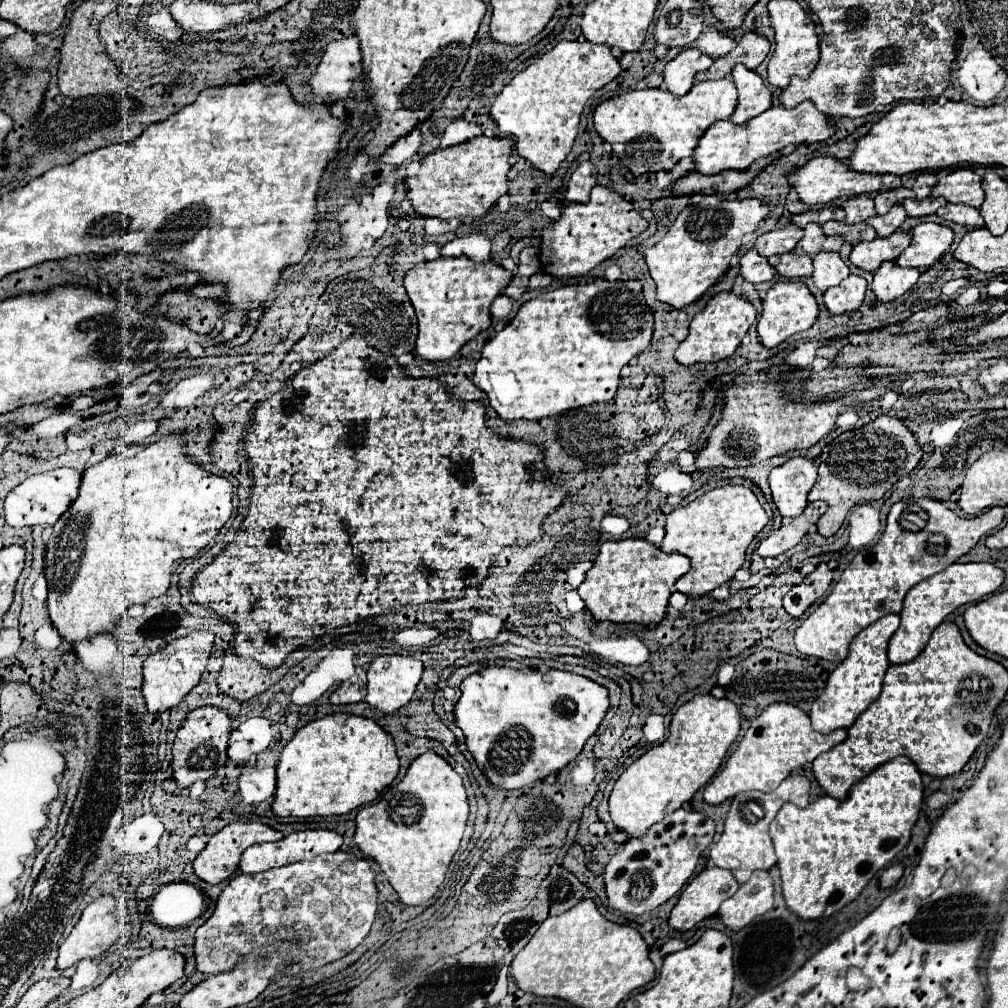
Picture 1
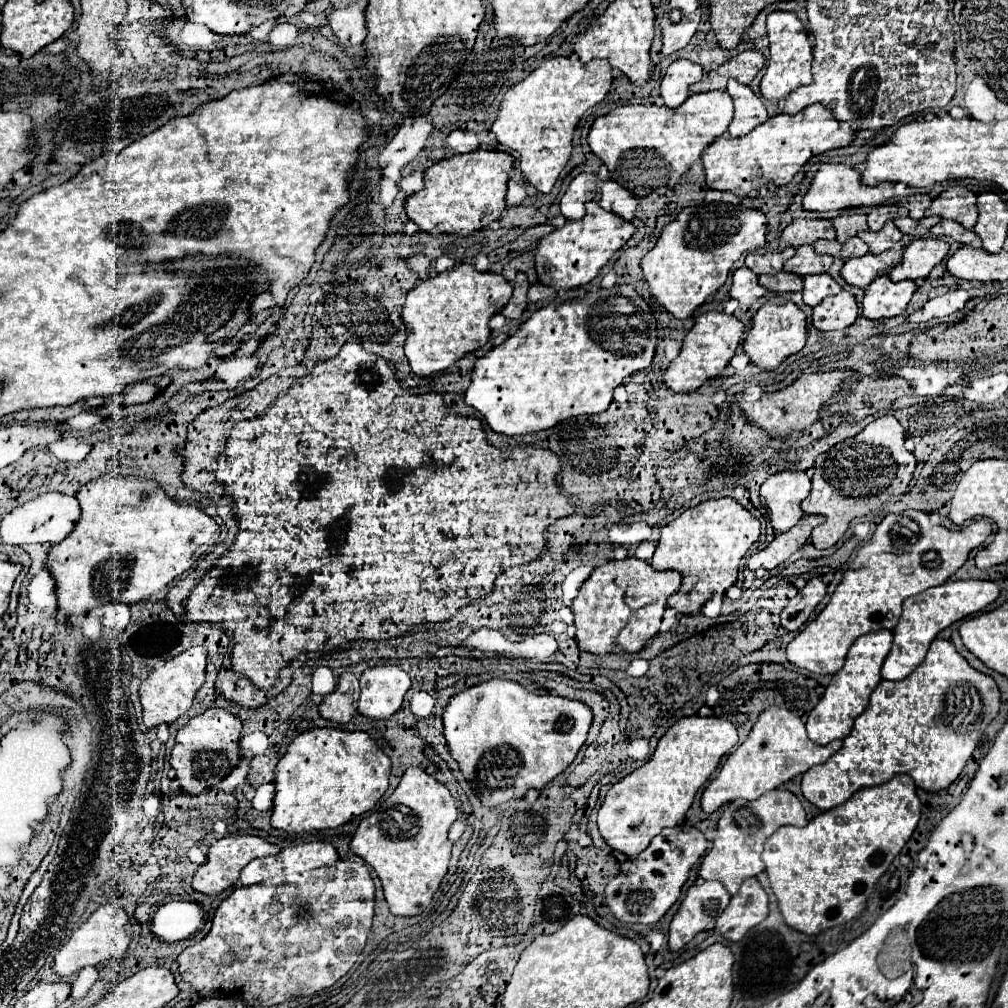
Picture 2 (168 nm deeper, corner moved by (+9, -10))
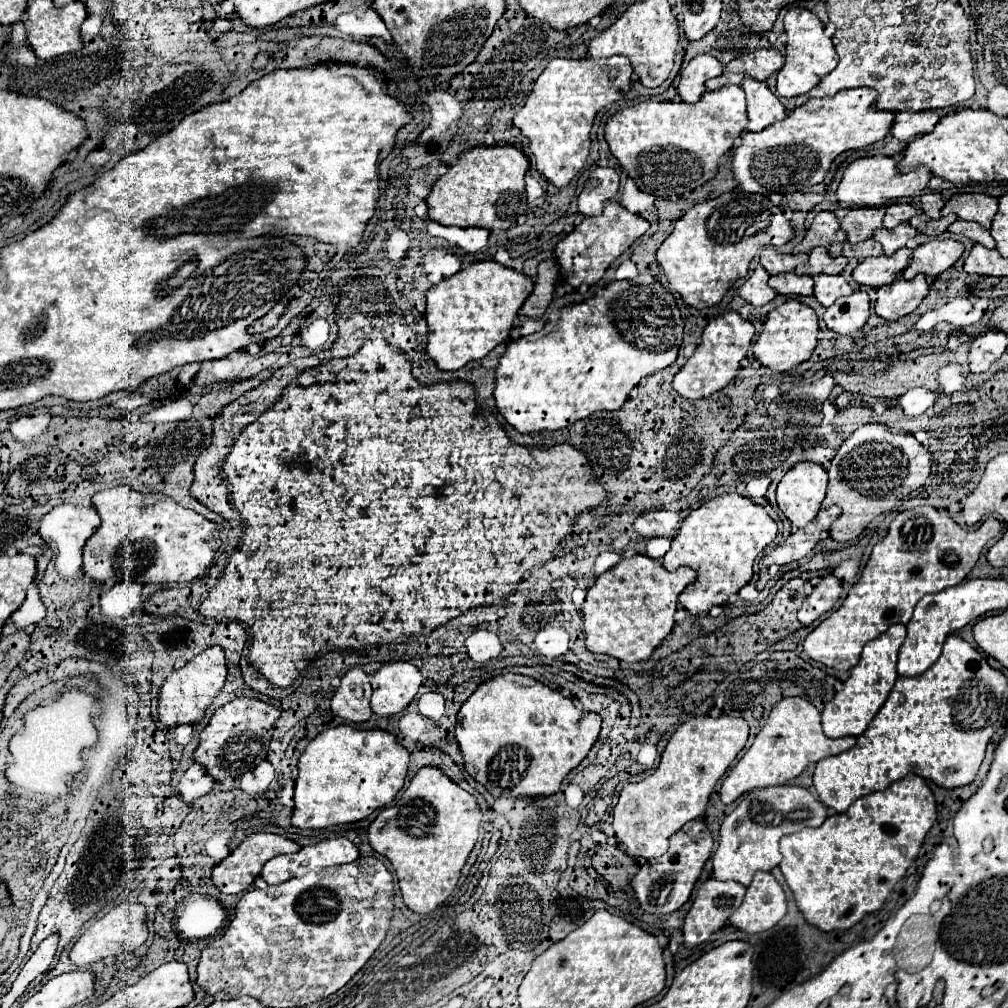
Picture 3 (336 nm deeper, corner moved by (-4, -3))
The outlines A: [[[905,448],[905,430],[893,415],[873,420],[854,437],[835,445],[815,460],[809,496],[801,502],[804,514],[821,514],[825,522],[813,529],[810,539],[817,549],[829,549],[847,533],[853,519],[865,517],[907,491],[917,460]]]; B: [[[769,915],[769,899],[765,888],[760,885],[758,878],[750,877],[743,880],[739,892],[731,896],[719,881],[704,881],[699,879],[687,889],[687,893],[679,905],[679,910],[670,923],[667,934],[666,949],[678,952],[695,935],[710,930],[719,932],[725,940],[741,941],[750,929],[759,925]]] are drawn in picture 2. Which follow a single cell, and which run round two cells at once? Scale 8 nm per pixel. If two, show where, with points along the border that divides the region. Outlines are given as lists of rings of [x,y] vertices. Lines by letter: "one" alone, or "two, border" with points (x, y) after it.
A: one
B: two, border (731, 896), (725, 908), (715, 920), (714, 929)

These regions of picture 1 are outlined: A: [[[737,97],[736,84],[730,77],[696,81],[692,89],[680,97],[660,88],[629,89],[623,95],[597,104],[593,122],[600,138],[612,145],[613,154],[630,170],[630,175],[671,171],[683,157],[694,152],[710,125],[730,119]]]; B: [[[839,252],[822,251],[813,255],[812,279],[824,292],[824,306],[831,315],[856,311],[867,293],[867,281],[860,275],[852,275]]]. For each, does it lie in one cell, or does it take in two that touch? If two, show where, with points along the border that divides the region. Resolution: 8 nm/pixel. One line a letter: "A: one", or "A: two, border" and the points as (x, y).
A: one
B: two, border (851, 274), (848, 274), (837, 284), (828, 286), (822, 291)

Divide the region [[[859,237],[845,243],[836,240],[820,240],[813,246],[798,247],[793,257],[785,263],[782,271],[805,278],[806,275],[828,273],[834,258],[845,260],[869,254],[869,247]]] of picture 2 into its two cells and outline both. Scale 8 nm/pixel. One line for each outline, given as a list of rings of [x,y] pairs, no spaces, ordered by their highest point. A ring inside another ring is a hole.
[[[859,237],[848,239],[845,243],[836,240],[820,240],[813,244],[816,255],[830,255],[831,258],[845,260],[869,254],[869,247]]]
[[[798,247],[793,257],[785,263],[782,271],[805,278],[806,275],[819,275],[828,273],[834,258],[830,255],[816,255],[814,247]]]

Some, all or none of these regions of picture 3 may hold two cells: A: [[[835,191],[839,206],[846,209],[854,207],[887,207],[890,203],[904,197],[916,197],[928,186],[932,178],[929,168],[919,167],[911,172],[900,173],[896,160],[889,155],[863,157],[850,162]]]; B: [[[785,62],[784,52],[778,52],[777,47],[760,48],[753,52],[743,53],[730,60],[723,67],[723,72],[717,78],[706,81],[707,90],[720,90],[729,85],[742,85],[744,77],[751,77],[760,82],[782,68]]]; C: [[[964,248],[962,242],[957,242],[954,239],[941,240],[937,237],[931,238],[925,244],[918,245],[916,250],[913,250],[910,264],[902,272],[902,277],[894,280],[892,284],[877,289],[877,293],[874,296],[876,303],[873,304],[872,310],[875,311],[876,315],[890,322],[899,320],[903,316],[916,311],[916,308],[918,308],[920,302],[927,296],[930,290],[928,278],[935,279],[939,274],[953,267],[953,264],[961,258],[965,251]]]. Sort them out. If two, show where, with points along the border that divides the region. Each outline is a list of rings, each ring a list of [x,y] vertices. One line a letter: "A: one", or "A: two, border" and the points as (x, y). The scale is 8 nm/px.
A: one
B: one
C: two, border (902, 277), (911, 279), (918, 273), (923, 273), (928, 277)

